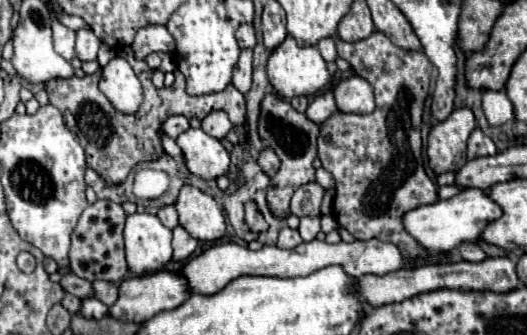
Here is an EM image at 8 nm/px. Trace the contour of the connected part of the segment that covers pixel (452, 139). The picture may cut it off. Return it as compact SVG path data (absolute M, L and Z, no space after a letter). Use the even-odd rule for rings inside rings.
M457 108L445 122L431 128L427 140L427 160L435 174L455 172L463 166L465 144L475 130L475 116L469 108Z

